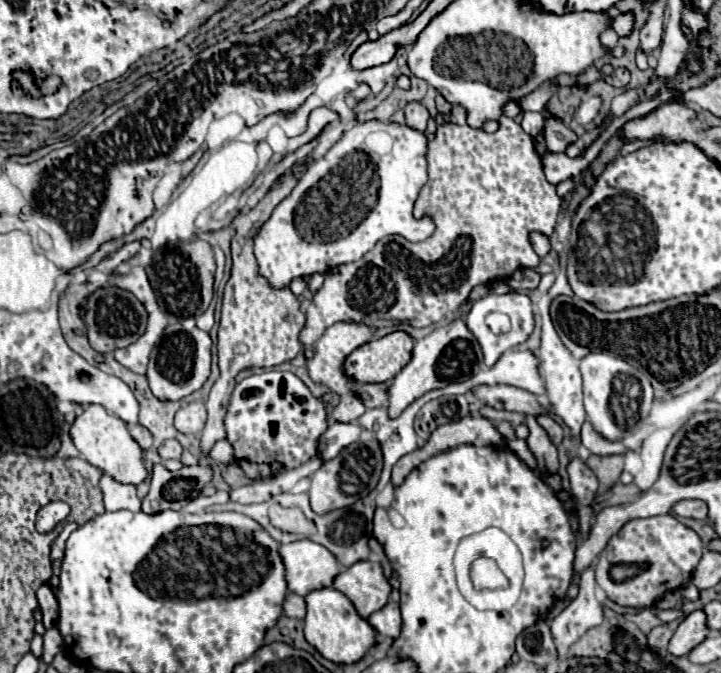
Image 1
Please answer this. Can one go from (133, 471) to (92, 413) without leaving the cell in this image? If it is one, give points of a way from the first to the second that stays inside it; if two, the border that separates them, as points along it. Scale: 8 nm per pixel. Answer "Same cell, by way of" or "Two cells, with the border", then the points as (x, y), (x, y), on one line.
Same cell, by way of (120, 450)

